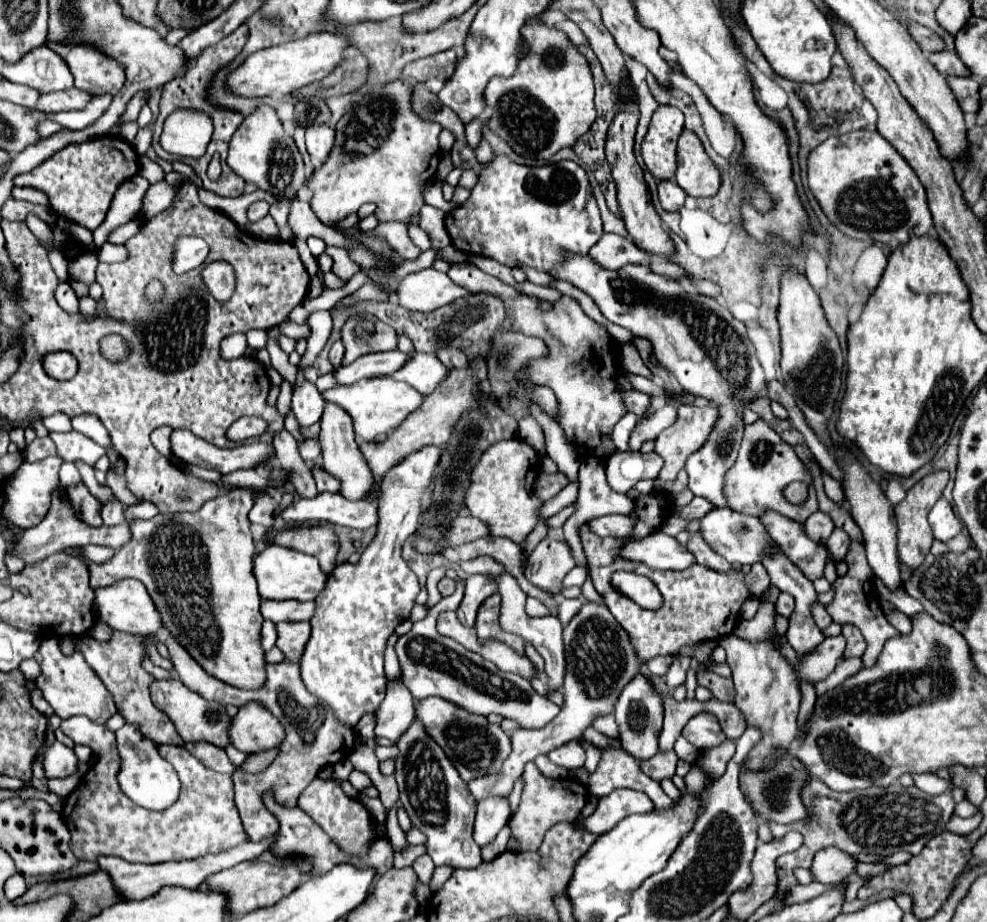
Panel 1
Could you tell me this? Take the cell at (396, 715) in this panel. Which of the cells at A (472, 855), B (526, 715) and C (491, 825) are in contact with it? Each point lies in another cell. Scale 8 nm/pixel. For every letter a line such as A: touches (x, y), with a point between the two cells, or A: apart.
A: touches (406, 731)
B: touches (407, 689)
C: apart

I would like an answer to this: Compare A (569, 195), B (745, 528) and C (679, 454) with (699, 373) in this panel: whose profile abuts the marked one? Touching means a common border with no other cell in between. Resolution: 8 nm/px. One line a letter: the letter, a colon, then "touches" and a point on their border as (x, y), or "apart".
A: touches (563, 256)
B: touches (721, 508)
C: touches (708, 433)

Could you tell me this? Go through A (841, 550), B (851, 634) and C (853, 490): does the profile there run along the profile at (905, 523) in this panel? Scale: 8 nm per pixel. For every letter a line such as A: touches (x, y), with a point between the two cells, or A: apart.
A: apart
B: apart
C: touches (896, 535)

